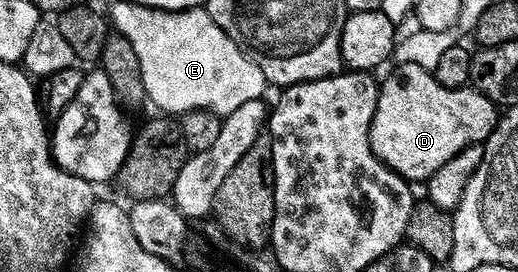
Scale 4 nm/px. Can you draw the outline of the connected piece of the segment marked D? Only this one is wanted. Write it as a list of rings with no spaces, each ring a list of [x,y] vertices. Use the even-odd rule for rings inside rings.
[[[398,65],[395,73],[381,82],[376,103],[376,115],[372,119],[370,142],[372,151],[393,171],[411,183],[429,182],[445,164],[455,159],[466,148],[485,146],[500,120],[500,109],[473,87],[449,90],[442,87],[431,70],[414,65]]]

